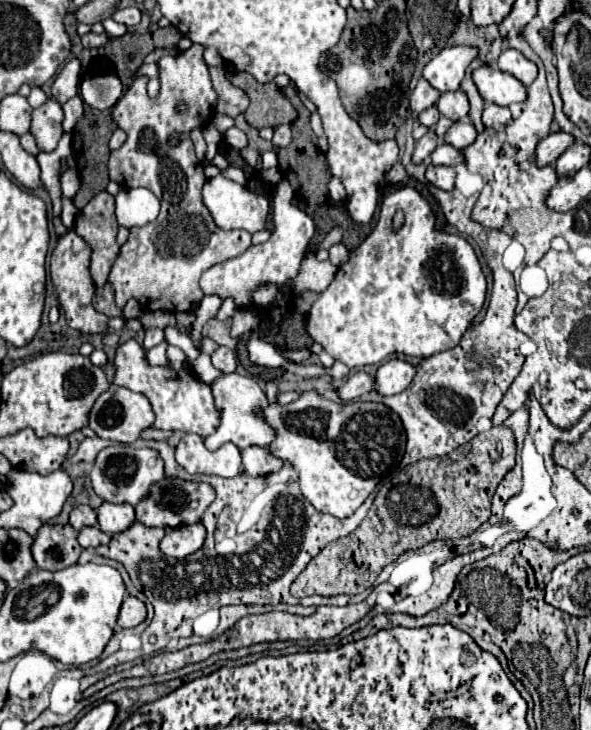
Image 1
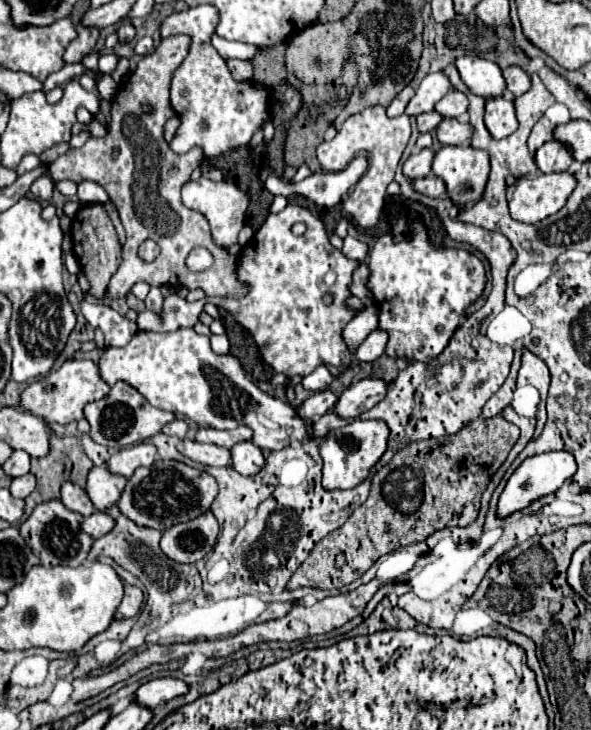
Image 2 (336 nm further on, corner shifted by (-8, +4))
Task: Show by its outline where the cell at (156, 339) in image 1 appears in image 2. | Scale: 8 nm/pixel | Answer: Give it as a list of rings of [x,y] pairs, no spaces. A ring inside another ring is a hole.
[[[152,286],[150,292],[148,292],[148,296],[146,296],[146,300],[144,300],[144,304],[146,304],[148,310],[158,312],[158,310],[162,308],[162,300],[164,300],[164,296],[162,296],[160,288],[158,288],[158,286]]]

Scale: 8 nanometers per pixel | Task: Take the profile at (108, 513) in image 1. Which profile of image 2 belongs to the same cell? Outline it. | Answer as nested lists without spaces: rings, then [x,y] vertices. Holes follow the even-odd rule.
[[[106,464],[94,466],[88,472],[86,492],[98,510],[108,510],[110,506],[114,506],[124,490],[124,486],[126,486],[126,478],[108,472]]]

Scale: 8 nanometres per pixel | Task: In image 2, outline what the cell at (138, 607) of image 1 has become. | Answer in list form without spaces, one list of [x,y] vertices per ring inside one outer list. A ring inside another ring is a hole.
[[[126,584],[124,586],[124,598],[122,598],[120,606],[118,606],[118,614],[122,618],[130,618],[130,616],[138,614],[140,606],[142,606],[142,590],[136,588],[136,586]]]

